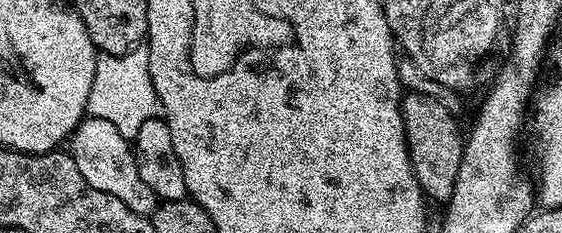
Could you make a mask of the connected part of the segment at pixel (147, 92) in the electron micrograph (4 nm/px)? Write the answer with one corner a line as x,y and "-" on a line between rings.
145,46
131,48
119,56
99,55
92,90
88,90
86,111
104,122
112,122
112,126
116,126
116,130
127,138
133,138
144,122
155,119
161,113
162,103
148,74
148,50

